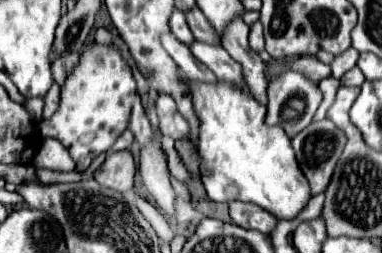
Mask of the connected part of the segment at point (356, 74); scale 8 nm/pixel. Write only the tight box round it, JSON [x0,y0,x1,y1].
[341,66,365,86]

